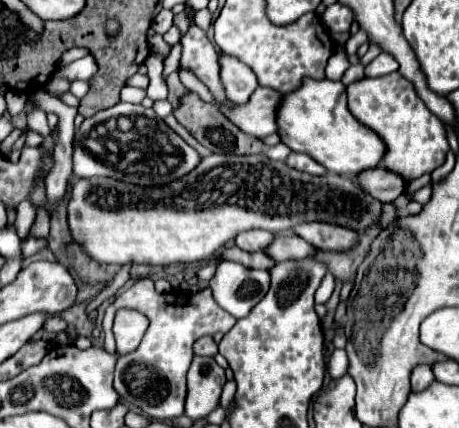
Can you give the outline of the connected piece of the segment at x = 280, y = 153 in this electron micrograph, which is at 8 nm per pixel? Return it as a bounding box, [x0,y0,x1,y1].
[265,143,291,161]

